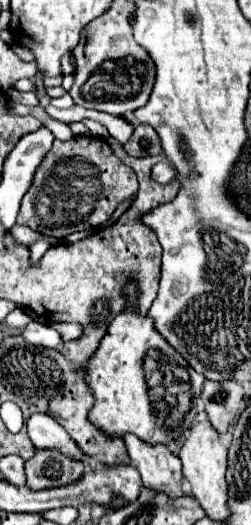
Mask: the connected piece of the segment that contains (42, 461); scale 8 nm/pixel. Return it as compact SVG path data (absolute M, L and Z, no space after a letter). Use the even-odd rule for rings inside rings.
M36 449L34 457L26 461L26 485L30 489L46 489L76 481L80 473L90 469L90 457L72 459L58 449Z

